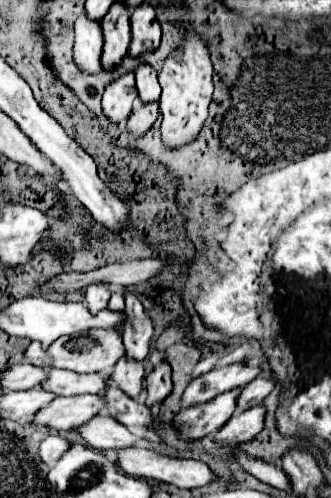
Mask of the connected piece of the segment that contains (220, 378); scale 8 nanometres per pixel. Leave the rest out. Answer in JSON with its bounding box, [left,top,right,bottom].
[182,365,260,407]

